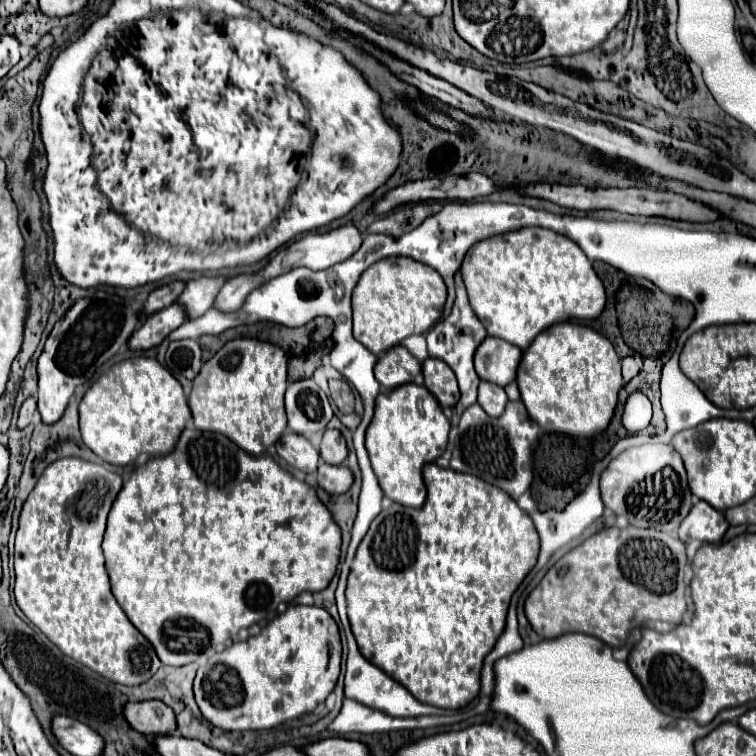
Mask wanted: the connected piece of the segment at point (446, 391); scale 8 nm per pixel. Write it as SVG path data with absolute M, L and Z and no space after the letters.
M427 357L421 363L425 387L437 397L441 407L453 407L459 401L459 389L457 389L457 379L451 367L435 357Z

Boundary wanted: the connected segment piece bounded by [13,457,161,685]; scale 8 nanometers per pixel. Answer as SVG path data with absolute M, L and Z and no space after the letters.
M65 457L51 463L23 503L15 537L15 600L27 619L37 625L61 653L97 671L113 683L139 685L161 667L153 645L131 625L111 593L110 579L101 547L109 509L121 489L121 475L103 465Z

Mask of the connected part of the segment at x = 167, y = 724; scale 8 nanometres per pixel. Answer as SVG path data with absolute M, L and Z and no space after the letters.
M141 701L141 703L127 703L125 717L129 725L143 735L163 737L163 733L177 731L177 719L171 707L163 701Z

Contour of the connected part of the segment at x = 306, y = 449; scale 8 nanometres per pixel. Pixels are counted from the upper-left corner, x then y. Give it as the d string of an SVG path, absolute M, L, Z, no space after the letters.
M285 431L281 439L275 443L277 455L293 469L299 469L303 473L315 473L319 465L319 451L313 449L313 445L293 431Z

